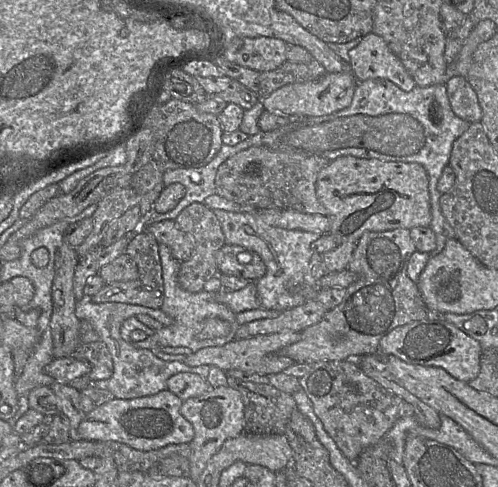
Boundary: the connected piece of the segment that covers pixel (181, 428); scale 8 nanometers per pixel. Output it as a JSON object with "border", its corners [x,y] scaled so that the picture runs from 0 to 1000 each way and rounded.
{"border":[[[337,801],[269,819],[225,819],[175,848],[157,875],[161,903],[233,906],[259,918],[301,926],[337,914],[382,912],[388,875],[363,852],[367,823]]]}

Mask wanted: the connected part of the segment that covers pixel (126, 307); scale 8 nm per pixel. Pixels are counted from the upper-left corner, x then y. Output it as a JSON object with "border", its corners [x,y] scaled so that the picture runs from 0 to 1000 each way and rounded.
{"border":[[[169,612],[153,620],[151,647],[161,659],[183,671],[201,690],[221,690],[241,706],[241,674],[245,663],[277,645],[291,645],[327,671],[337,671],[347,663],[347,655],[325,639],[325,634],[303,634],[279,626],[253,622],[191,622],[183,612]]]}

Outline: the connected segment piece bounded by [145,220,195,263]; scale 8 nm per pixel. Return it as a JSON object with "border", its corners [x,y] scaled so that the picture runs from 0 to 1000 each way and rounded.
{"border":[[[329,452],[293,464],[291,472],[309,485],[313,495],[339,507],[345,526],[359,538],[376,536],[390,520],[392,493],[367,476],[349,452]]]}

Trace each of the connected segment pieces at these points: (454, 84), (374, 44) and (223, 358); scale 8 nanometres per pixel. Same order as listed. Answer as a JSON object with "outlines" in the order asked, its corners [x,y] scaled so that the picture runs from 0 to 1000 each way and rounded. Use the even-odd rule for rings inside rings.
{"outlines":[[[[912,156],[896,172],[898,197],[908,228],[922,242],[942,251],[964,251],[968,226],[960,199],[938,158]]],[[[741,68],[727,76],[723,90],[699,111],[707,152],[719,168],[775,162],[815,189],[835,177],[803,121],[757,70]]],[[[562,682],[542,688],[512,690],[486,698],[466,698],[446,710],[414,713],[376,729],[365,743],[380,754],[418,752],[440,756],[446,762],[484,760],[494,766],[512,766],[526,772],[542,772],[570,764],[590,749],[590,741],[560,723],[574,710],[604,696],[602,682]]]]}

